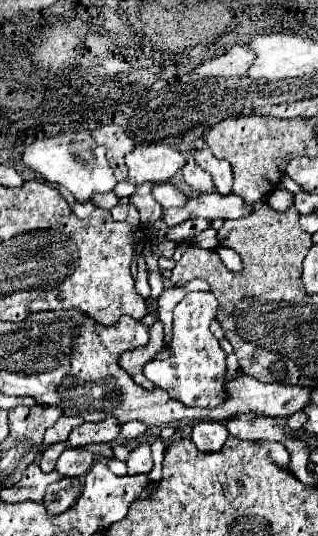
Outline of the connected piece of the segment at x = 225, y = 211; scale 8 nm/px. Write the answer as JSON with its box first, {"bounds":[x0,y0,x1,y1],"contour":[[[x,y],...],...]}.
{"bounds":[164,193,254,227],"contour":[[[210,193],[210,195],[200,195],[194,199],[188,199],[188,203],[180,209],[166,209],[164,211],[164,223],[168,227],[180,225],[188,219],[204,217],[204,219],[238,219],[238,217],[248,217],[254,213],[254,203],[246,203],[238,195],[220,195],[220,193]]]}

